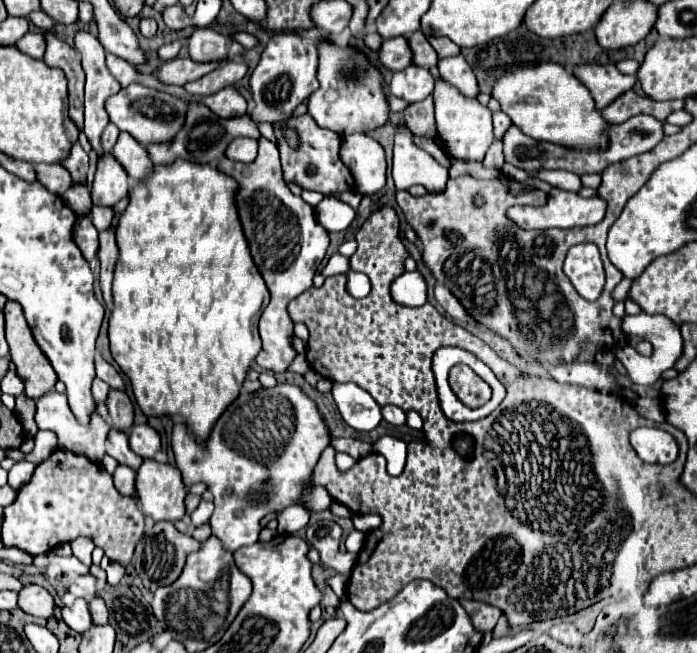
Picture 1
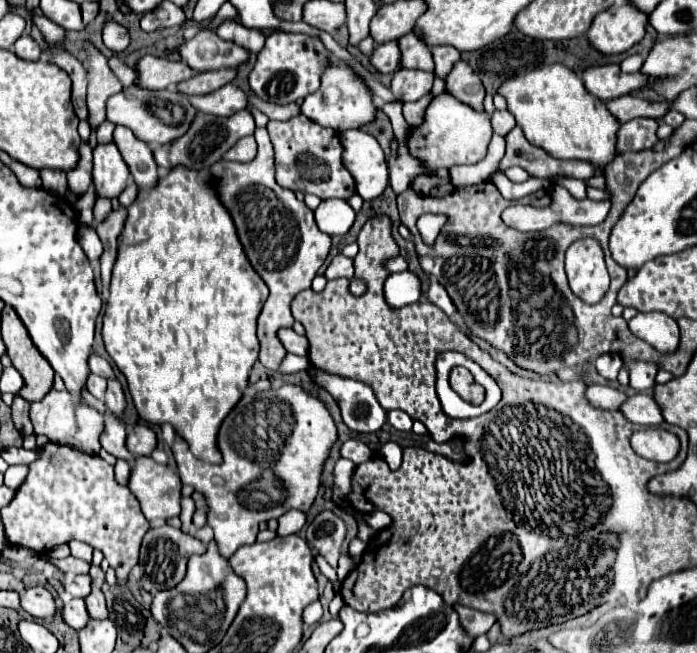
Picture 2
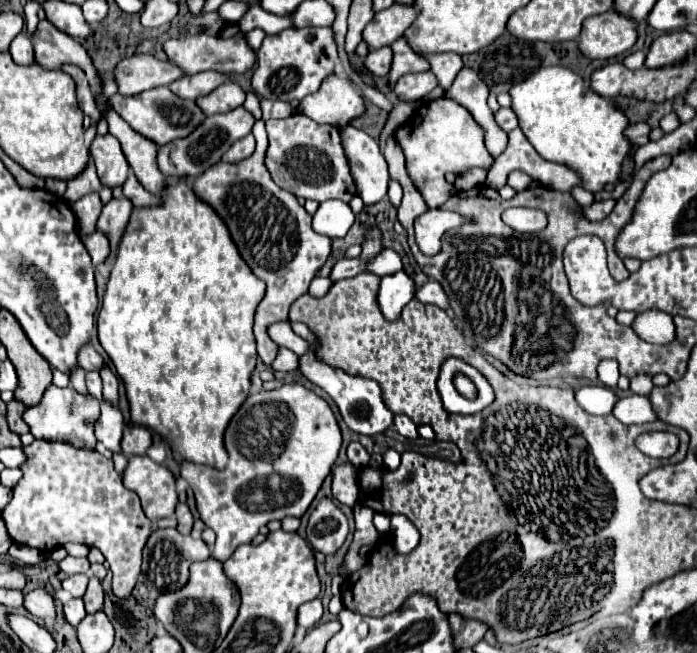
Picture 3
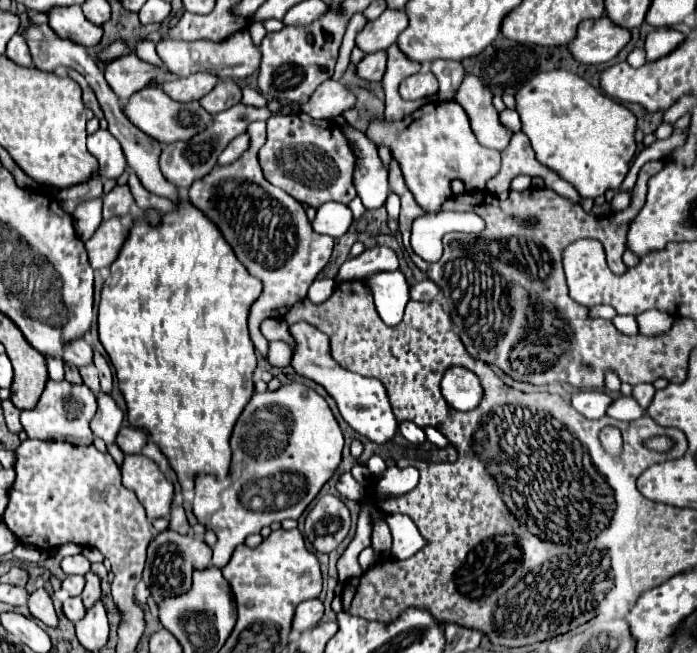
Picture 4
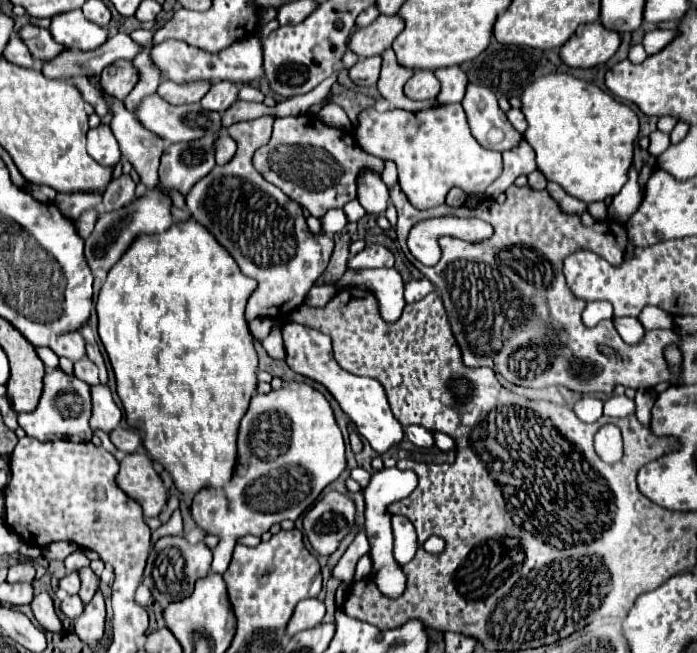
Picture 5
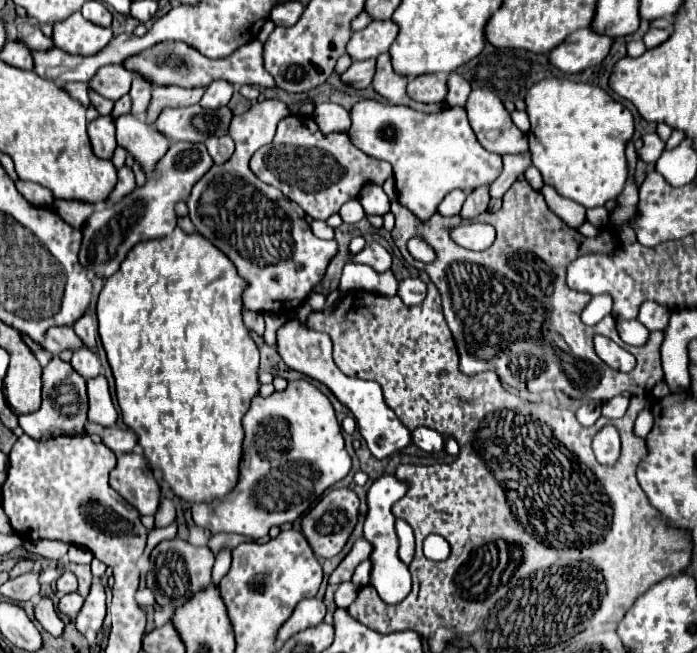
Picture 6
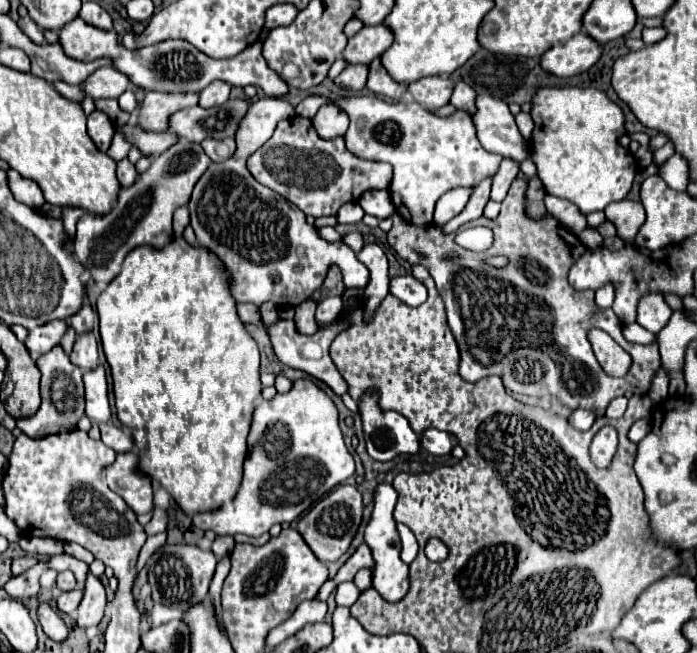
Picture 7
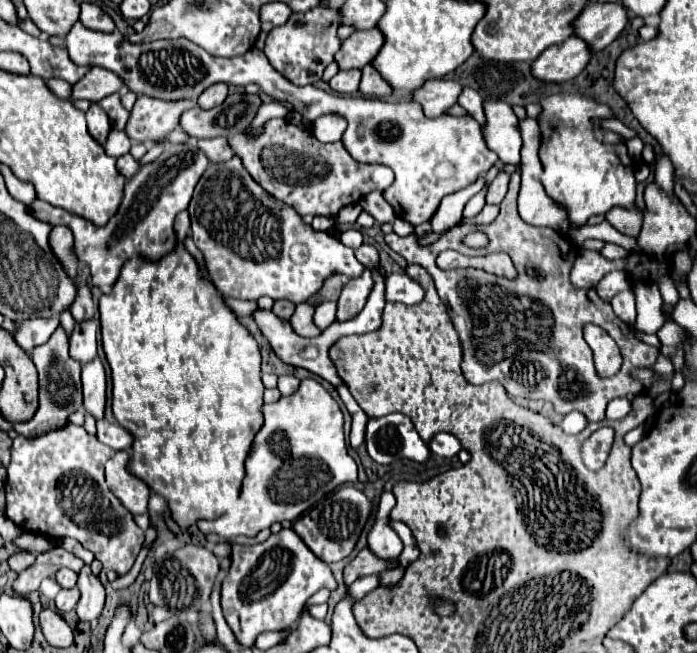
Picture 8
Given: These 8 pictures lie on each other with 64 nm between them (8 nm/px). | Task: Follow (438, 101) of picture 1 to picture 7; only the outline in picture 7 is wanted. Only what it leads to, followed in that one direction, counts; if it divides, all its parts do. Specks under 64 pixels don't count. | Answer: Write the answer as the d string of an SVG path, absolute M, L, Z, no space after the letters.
M368 96L346 98L336 104L350 116L350 128L346 132L348 150L360 154L360 158L392 164L392 202L416 226L432 222L434 206L442 194L460 186L478 186L484 178L494 176L502 162L498 154L490 154L480 146L472 118L464 110L440 118L416 102L388 104Z

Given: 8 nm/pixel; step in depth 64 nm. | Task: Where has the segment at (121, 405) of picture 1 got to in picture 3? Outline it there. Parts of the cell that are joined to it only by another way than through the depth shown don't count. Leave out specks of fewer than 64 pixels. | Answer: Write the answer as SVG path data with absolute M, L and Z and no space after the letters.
M104 366L100 376L104 380L104 400L110 402L112 406L118 406L118 378L110 372L108 366Z

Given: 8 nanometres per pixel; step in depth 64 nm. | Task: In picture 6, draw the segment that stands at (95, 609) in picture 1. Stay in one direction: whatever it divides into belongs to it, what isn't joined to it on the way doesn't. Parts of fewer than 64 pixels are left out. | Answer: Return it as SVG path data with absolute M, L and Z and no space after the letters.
M66 564L66 568L70 568L78 576L78 582L80 582L78 594L82 598L86 598L88 592L90 592L90 586L92 586L92 578L94 578L92 572L90 572L90 566L84 566L84 564Z

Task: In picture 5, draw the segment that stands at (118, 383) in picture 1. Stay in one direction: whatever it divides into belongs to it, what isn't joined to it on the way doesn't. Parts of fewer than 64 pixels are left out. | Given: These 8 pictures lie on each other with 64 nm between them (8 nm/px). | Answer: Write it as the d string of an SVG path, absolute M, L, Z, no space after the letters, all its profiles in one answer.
M80 332L76 334L62 334L60 338L56 338L56 342L52 344L52 350L58 356L64 356L72 362L78 362L82 358L86 358L86 348L84 348L84 338Z

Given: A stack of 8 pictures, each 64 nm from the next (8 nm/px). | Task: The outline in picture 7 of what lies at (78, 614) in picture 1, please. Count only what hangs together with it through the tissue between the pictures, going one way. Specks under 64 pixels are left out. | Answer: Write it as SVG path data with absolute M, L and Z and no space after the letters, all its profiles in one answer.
M72 590L72 592L64 592L60 594L60 598L56 600L58 602L58 608L60 612L66 612L66 614L74 614L78 604L82 600L82 592L80 590Z

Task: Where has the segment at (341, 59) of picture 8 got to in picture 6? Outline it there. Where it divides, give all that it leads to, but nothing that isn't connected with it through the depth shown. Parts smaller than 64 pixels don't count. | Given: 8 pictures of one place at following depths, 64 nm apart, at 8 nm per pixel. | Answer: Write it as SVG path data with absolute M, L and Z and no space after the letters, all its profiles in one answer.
M374 20L364 30L352 34L346 50L354 60L376 58L382 52L390 50L396 36L398 24L394 24L392 20Z

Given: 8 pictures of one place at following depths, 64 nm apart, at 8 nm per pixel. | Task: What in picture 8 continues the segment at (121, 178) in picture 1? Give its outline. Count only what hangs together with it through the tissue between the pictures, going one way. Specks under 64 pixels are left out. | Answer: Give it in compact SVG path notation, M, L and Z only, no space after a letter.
M92 104L90 110L86 112L86 120L88 120L88 132L90 132L90 136L92 136L98 144L104 144L106 138L108 138L110 128L112 128L106 112L104 112L100 106Z

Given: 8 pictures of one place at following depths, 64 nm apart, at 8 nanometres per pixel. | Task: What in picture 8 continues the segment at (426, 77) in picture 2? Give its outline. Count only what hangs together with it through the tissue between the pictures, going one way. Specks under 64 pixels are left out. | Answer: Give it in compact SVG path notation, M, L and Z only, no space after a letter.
M434 78L434 80L424 82L424 86L412 90L412 98L418 104L422 104L424 114L428 118L436 118L436 116L442 116L452 104L456 104L460 90L462 86L454 80Z

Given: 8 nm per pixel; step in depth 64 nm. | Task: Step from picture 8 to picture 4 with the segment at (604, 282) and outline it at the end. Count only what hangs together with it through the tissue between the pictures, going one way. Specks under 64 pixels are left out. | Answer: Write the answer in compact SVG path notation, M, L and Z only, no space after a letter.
M598 305L590 308L590 317L591 318L604 318L607 320L612 320L616 311L610 305Z

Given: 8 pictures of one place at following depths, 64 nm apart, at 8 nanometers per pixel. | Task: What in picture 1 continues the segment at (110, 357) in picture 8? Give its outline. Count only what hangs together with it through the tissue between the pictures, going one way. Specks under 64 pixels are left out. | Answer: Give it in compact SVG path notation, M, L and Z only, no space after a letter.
M176 158L168 166L154 166L150 176L146 176L142 182L136 182L130 188L130 194L128 194L130 202L116 224L116 244L118 244L120 256L118 256L116 270L114 270L114 286L112 286L114 308L110 314L110 328L108 328L112 356L118 362L118 366L124 370L124 374L130 378L136 402L146 416L170 414L172 418L176 418L176 414L178 414L182 420L188 422L188 426L192 426L192 432L196 434L196 438L206 438L208 430L212 430L212 422L216 422L216 418L220 418L220 414L226 410L226 406L238 396L242 382L246 378L246 372L262 348L262 342L258 336L258 318L262 316L262 312L270 300L264 278L258 272L258 268L250 256L250 248L248 248L248 242L242 232L238 208L234 204L236 192L238 192L236 184L238 182L234 182L230 176L220 172L216 166L194 164L194 162Z

